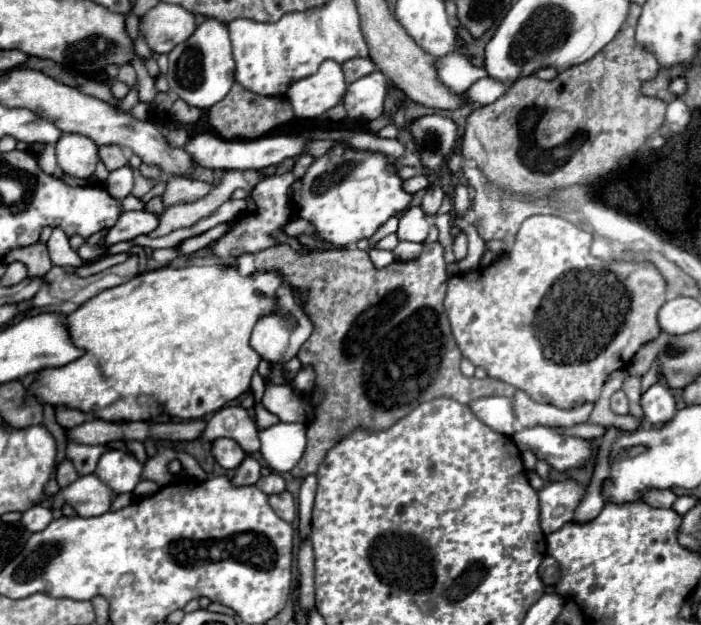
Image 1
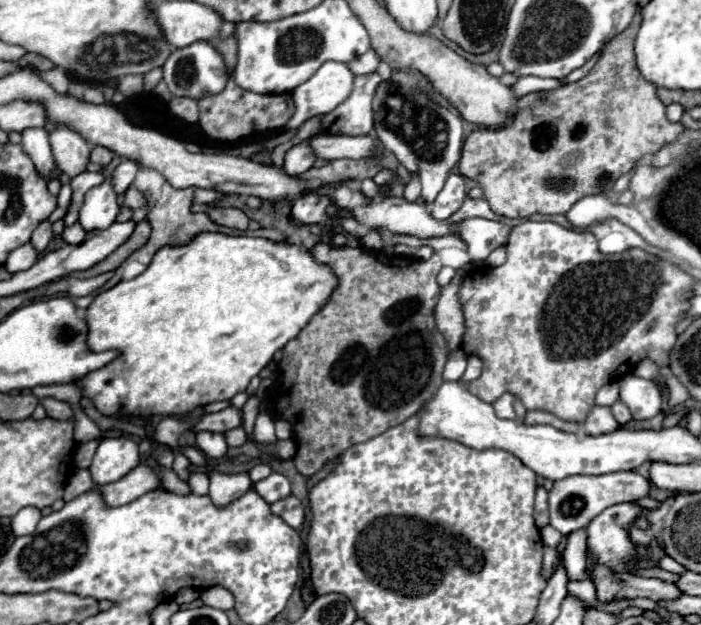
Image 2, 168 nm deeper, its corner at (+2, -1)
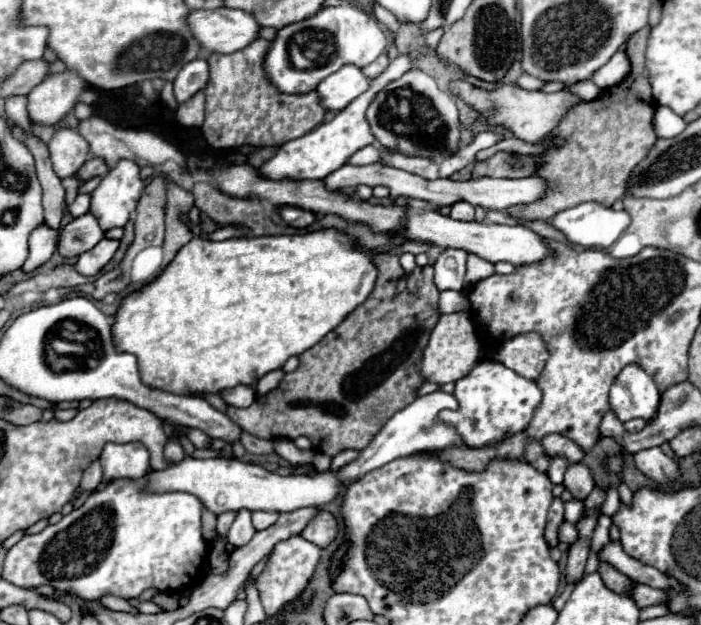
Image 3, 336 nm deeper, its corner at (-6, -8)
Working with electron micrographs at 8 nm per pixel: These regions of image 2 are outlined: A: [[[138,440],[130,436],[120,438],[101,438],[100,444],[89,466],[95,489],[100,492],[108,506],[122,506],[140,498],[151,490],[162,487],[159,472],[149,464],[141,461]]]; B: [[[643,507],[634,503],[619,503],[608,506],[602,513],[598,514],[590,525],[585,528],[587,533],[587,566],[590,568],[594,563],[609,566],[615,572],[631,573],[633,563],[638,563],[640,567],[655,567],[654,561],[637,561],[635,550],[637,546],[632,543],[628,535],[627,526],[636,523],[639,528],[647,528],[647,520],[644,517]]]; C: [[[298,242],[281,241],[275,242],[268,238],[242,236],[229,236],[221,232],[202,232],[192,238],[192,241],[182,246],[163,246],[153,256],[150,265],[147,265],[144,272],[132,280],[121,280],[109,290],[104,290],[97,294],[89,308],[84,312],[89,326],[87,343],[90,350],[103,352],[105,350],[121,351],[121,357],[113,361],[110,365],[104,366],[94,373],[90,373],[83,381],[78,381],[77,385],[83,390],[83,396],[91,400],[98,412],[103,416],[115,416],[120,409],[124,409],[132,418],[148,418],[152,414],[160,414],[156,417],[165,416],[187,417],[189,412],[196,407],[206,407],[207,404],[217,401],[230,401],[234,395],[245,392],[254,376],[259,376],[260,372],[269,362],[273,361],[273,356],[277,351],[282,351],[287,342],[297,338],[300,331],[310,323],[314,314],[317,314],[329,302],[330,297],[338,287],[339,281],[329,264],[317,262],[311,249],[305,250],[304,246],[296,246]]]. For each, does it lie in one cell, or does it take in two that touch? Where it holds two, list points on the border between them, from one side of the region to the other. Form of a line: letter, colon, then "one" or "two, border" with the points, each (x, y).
A: two, border (142, 462), (115, 481), (95, 486)
B: one
C: one

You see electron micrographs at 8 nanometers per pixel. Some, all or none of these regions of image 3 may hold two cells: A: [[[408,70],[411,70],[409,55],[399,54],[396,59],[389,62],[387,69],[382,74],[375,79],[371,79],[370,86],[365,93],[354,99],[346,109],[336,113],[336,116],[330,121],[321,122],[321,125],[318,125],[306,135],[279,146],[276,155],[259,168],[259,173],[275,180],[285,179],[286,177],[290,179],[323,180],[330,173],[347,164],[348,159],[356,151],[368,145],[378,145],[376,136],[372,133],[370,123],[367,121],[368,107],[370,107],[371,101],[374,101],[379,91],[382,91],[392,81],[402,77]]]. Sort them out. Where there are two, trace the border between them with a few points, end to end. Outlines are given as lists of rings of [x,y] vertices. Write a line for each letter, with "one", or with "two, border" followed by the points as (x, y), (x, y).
A: one

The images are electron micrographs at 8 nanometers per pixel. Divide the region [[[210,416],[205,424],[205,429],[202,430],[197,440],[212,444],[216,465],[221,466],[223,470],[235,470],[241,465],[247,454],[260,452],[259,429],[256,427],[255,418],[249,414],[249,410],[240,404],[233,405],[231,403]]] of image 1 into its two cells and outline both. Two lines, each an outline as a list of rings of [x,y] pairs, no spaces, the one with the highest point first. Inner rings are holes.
[[[231,403],[210,416],[197,440],[211,444],[221,438],[229,438],[236,441],[246,454],[260,452],[259,429],[249,410]]]
[[[221,438],[211,444],[216,465],[221,466],[223,470],[237,469],[247,455],[233,439]]]

